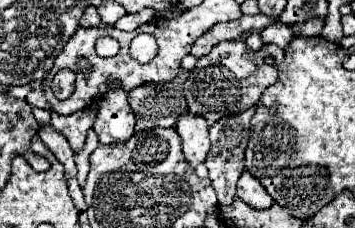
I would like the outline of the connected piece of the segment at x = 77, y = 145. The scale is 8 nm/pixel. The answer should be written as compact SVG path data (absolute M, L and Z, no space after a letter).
M82 109L70 117L64 117L64 115L58 115L52 111L52 125L68 139L72 151L76 151L76 153L84 147L86 133L94 125L94 121L96 121L94 109Z

